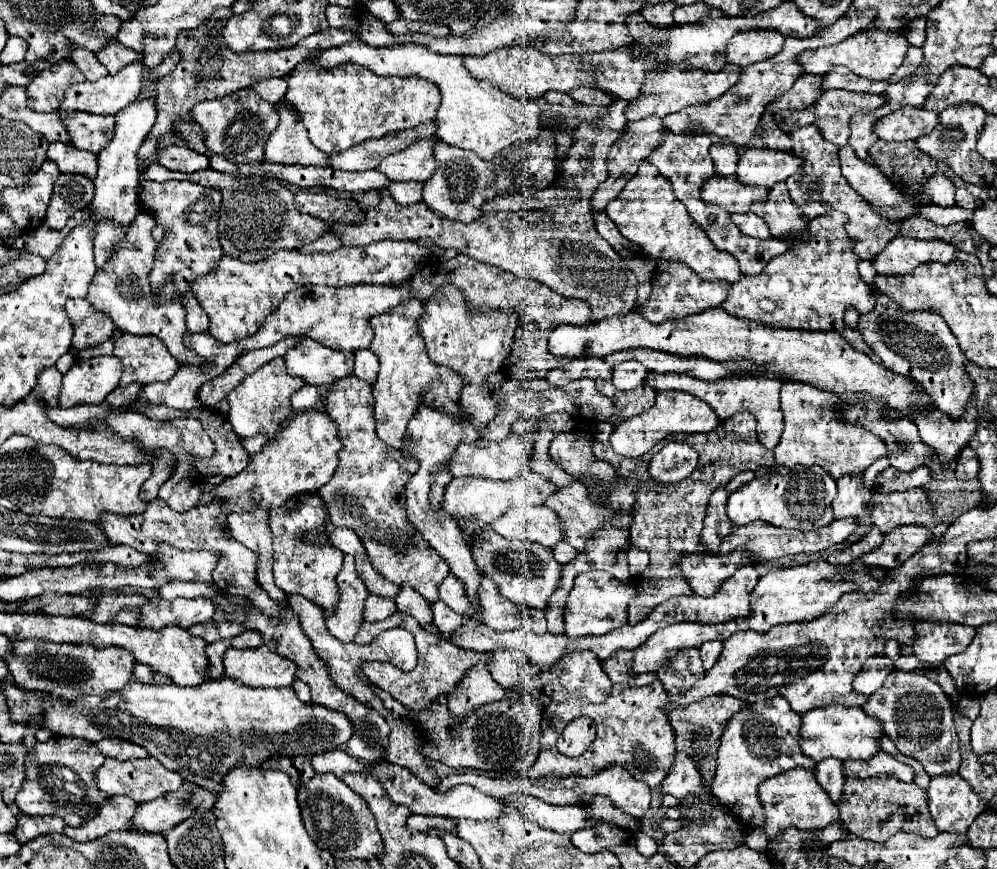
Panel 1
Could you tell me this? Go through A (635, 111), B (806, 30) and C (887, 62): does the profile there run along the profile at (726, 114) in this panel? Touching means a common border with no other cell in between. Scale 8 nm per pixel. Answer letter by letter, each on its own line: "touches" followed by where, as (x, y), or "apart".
A: touches (708, 101)
B: touches (812, 35)
C: touches (824, 46)

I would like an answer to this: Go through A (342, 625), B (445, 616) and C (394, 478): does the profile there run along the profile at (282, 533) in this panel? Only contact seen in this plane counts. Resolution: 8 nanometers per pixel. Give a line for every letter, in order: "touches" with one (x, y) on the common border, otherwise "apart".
A: touches (337, 587)
B: apart
C: touches (325, 507)

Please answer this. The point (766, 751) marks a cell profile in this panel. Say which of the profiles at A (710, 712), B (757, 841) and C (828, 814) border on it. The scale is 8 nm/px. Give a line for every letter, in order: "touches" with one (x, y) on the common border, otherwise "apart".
A: touches (719, 742)
B: touches (753, 828)
C: touches (766, 779)

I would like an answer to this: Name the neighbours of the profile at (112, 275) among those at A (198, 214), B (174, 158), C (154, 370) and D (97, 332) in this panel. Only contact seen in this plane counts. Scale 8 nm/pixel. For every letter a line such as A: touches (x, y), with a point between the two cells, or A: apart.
A: touches (178, 301)
B: apart
C: touches (159, 339)
D: touches (102, 312)

